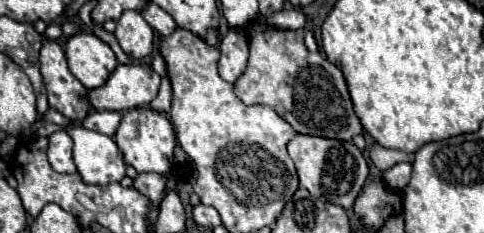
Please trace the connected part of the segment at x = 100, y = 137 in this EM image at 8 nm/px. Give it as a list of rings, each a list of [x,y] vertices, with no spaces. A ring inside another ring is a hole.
[[[47,108],[47,112],[41,116],[41,120],[45,122],[55,122],[55,124],[61,124],[67,128],[69,136],[73,138],[75,146],[73,146],[73,160],[77,164],[77,172],[81,174],[83,182],[87,184],[99,184],[99,186],[105,186],[105,184],[111,184],[111,182],[121,182],[121,178],[125,176],[125,162],[123,162],[123,154],[119,152],[115,140],[111,136],[105,136],[105,134],[99,134],[99,132],[93,132],[93,130],[83,130],[83,128],[71,128],[69,120],[65,116],[61,116],[55,108]]]

